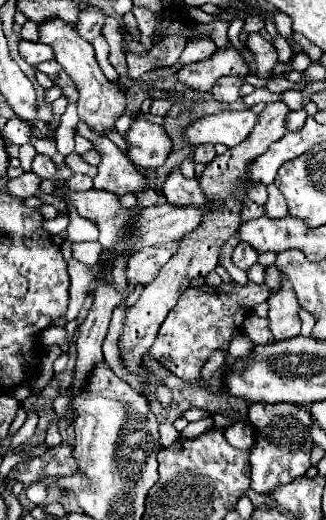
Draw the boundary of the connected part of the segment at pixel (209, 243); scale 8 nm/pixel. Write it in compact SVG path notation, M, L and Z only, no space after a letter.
M277 101L277 103L267 103L265 109L259 113L259 121L253 129L253 133L241 143L241 145L235 145L233 149L227 149L223 155L217 155L203 171L201 179L199 179L199 185L207 197L207 209L209 213L205 215L203 223L187 233L183 239L181 239L181 247L179 251L171 257L171 261L161 269L161 273L155 277L153 283L149 283L141 297L137 299L135 305L129 307L127 311L127 319L125 319L125 329L119 337L119 343L123 347L123 361L125 361L125 367L137 375L141 375L145 381L147 377L139 371L139 365L141 365L141 359L145 355L145 351L153 345L153 341L157 339L157 333L159 333L159 327L161 323L165 321L165 317L169 315L169 311L175 307L179 295L189 287L191 279L195 277L205 277L209 271L215 269L215 265L219 263L219 247L237 231L237 227L241 225L240 212L242 201L235 197L235 193L245 193L247 185L243 179L245 179L245 171L247 171L247 165L259 157L261 153L267 151L267 147L275 141L279 141L287 129L285 129L285 117L291 113L291 109Z

